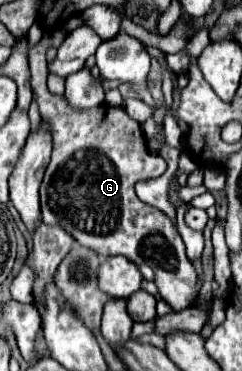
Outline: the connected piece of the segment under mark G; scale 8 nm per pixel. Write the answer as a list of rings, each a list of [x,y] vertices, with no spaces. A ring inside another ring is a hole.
[[[54,27],[54,31],[44,31],[42,41],[30,51],[32,91],[36,95],[36,105],[40,109],[44,125],[48,127],[48,131],[52,129],[52,159],[50,159],[50,165],[46,169],[44,181],[40,185],[42,223],[46,223],[50,227],[64,227],[64,231],[70,233],[70,237],[76,239],[76,243],[90,247],[104,257],[124,255],[126,259],[130,259],[138,265],[144,261],[146,265],[150,265],[154,269],[154,275],[156,275],[154,283],[160,291],[160,297],[174,311],[194,307],[196,299],[198,299],[198,285],[196,285],[198,273],[192,267],[192,263],[186,259],[184,243],[182,243],[180,233],[176,231],[174,221],[166,213],[162,213],[160,209],[142,203],[134,193],[136,181],[159,177],[167,169],[166,161],[160,155],[148,153],[140,123],[134,121],[132,117],[128,117],[128,113],[122,107],[110,107],[104,103],[102,107],[96,107],[96,109],[78,111],[78,109],[68,107],[64,97],[52,95],[46,89],[46,77],[48,77],[48,69],[46,69],[48,63],[44,57],[46,47],[50,47],[50,45],[60,47],[64,37],[66,37],[66,31],[62,27]]]

